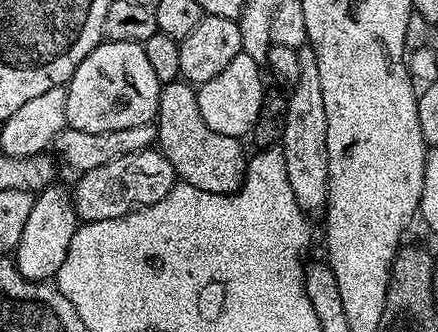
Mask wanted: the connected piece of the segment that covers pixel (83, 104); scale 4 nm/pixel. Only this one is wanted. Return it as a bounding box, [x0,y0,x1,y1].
[66,40,163,132]

